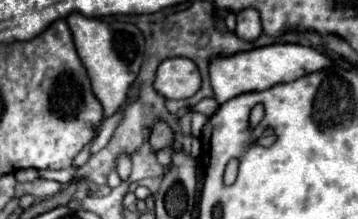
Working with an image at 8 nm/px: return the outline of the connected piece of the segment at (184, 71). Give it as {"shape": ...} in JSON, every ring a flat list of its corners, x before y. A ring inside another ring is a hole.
{"shape":[[168,58,156,70,154,88,166,100,188,98,200,88,200,74,196,64,188,58]]}

